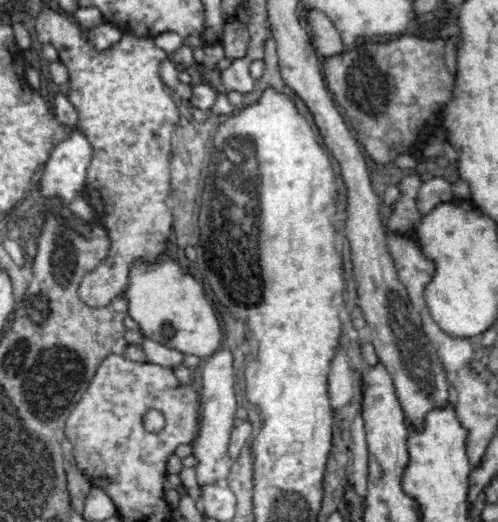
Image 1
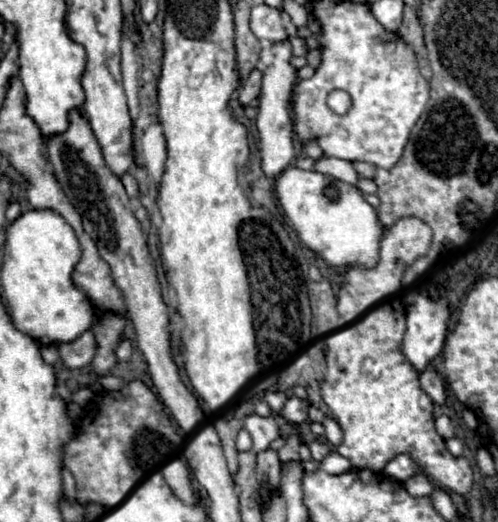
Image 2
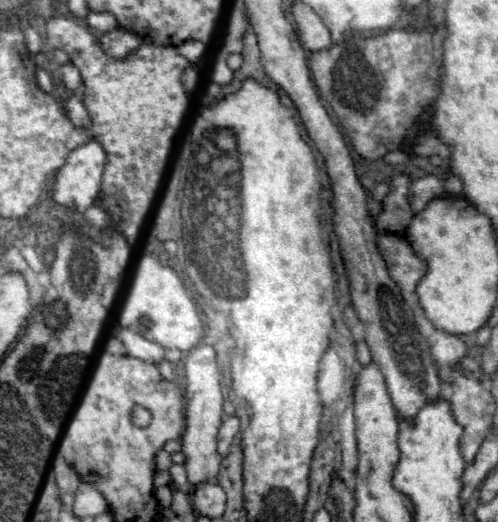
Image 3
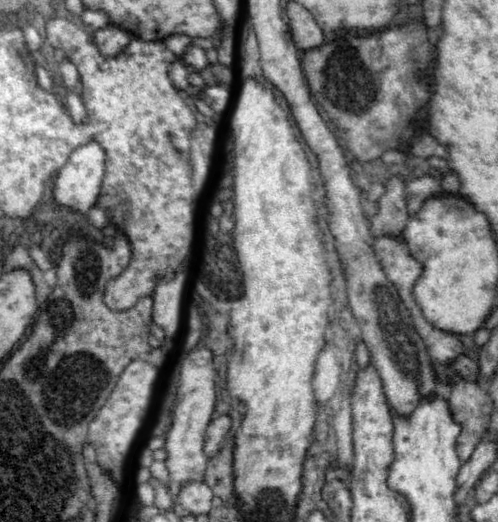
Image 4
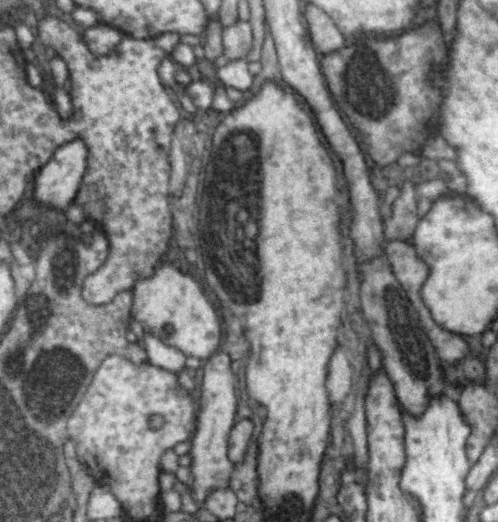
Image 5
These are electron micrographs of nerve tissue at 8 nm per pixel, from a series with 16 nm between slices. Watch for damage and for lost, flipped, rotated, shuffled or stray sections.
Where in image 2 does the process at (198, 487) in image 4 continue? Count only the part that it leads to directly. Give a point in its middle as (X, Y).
(265, 23)

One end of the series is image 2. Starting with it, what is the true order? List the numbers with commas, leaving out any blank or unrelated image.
2, 1, 3, 4, 5

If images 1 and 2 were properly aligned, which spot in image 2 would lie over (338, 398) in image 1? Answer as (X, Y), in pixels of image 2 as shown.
(155, 135)

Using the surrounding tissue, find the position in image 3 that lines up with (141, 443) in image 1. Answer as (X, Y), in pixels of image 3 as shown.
(129, 439)

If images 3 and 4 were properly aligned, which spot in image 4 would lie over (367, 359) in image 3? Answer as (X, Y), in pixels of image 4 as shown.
(364, 360)

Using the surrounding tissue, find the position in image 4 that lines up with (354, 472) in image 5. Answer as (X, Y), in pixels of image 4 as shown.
(338, 468)

